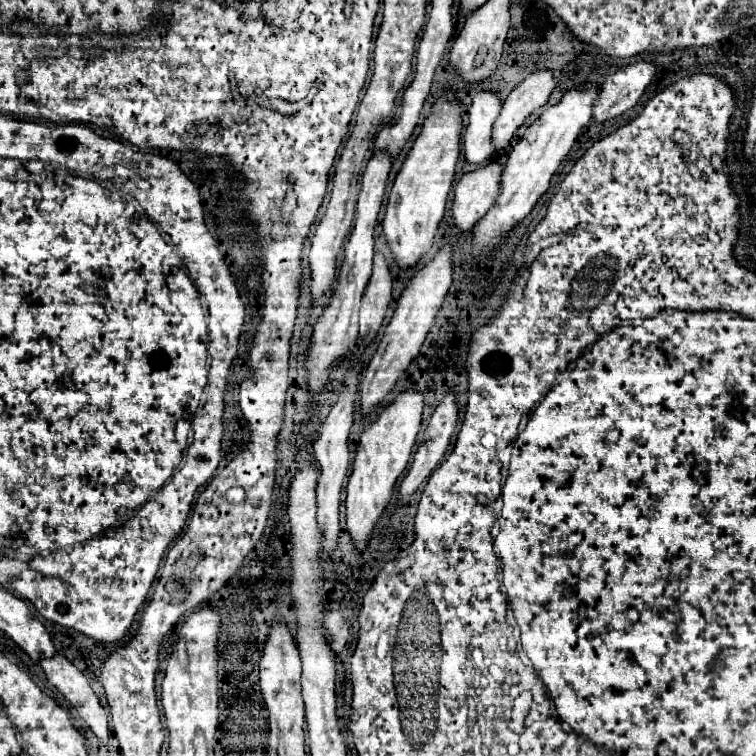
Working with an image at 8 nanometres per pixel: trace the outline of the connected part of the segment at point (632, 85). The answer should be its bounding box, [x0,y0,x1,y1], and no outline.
[593,60,657,122]

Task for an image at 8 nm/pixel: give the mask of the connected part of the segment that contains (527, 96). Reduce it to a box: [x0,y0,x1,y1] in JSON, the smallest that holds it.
[493,68,555,152]

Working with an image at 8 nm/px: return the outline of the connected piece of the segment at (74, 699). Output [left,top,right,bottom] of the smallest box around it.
[39,652,107,742]

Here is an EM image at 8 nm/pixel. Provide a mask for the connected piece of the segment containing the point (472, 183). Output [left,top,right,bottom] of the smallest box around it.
[453,162,503,230]

